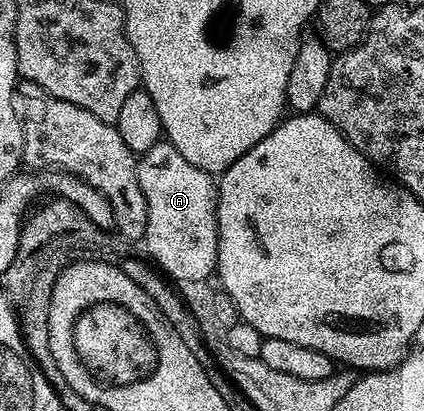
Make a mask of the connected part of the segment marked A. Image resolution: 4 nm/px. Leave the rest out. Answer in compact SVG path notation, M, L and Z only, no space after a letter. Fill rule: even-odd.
M162 139L146 153L137 157L137 178L143 187L143 199L147 199L147 231L144 248L149 248L153 261L177 283L191 280L209 281L217 267L217 194L214 178L204 173L195 163L187 163L183 155L168 140Z

